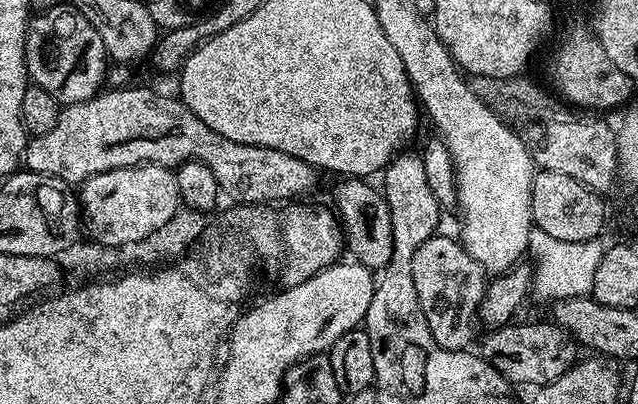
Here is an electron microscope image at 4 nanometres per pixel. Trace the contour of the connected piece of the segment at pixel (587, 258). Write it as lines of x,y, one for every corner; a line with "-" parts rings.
534,228
529,232
528,256
537,260
532,266
534,294
538,293
548,303
566,301
568,297
588,297
593,292
595,283
595,267
599,267
599,259
603,259
606,246
600,240
567,243
567,239
555,239
547,235
547,231

